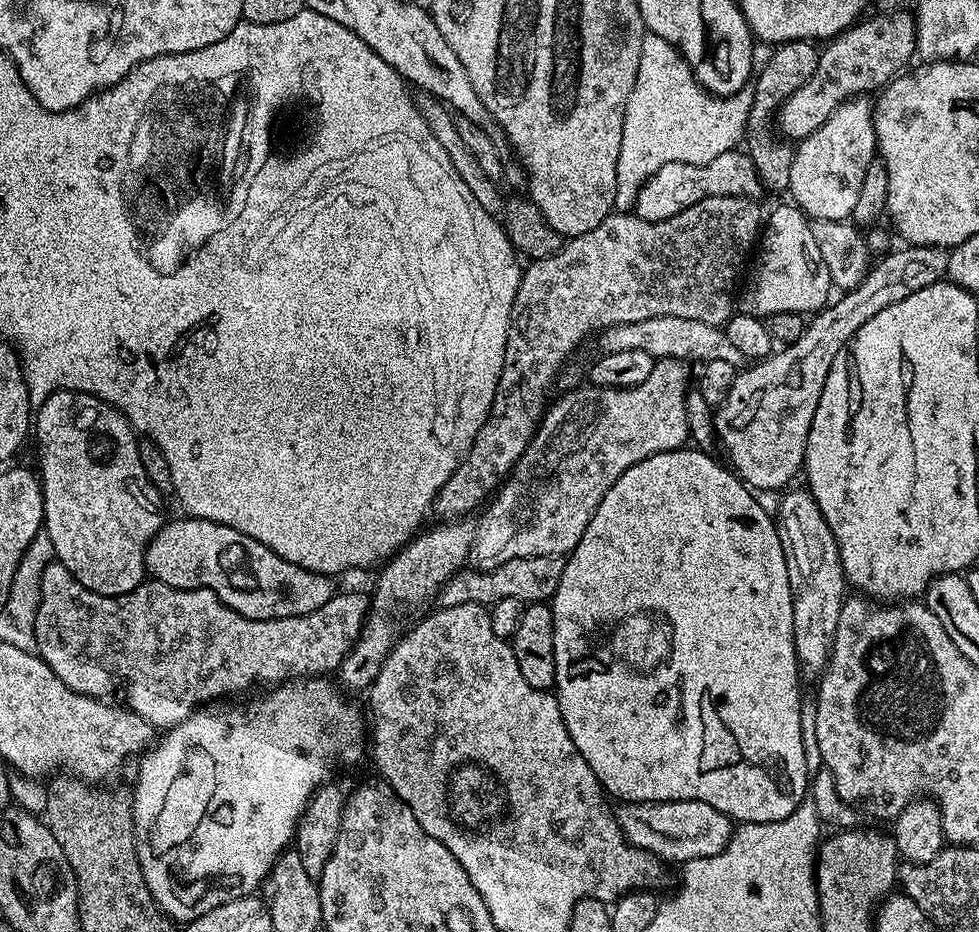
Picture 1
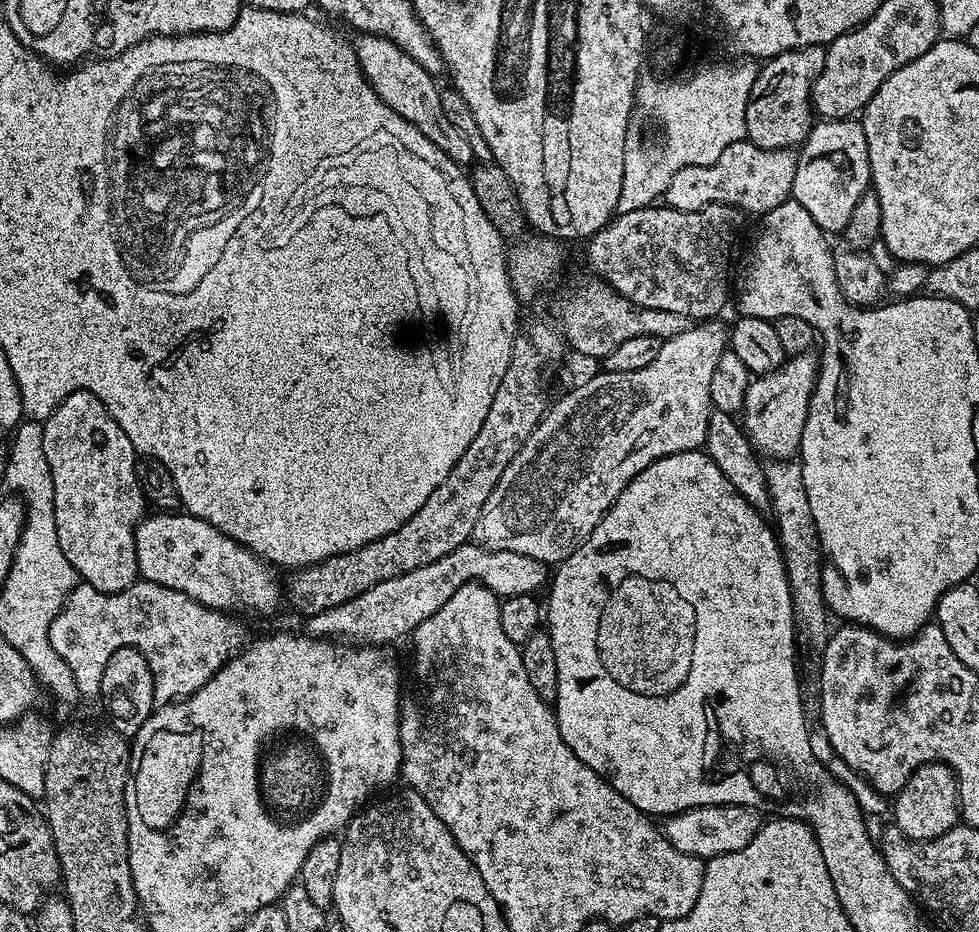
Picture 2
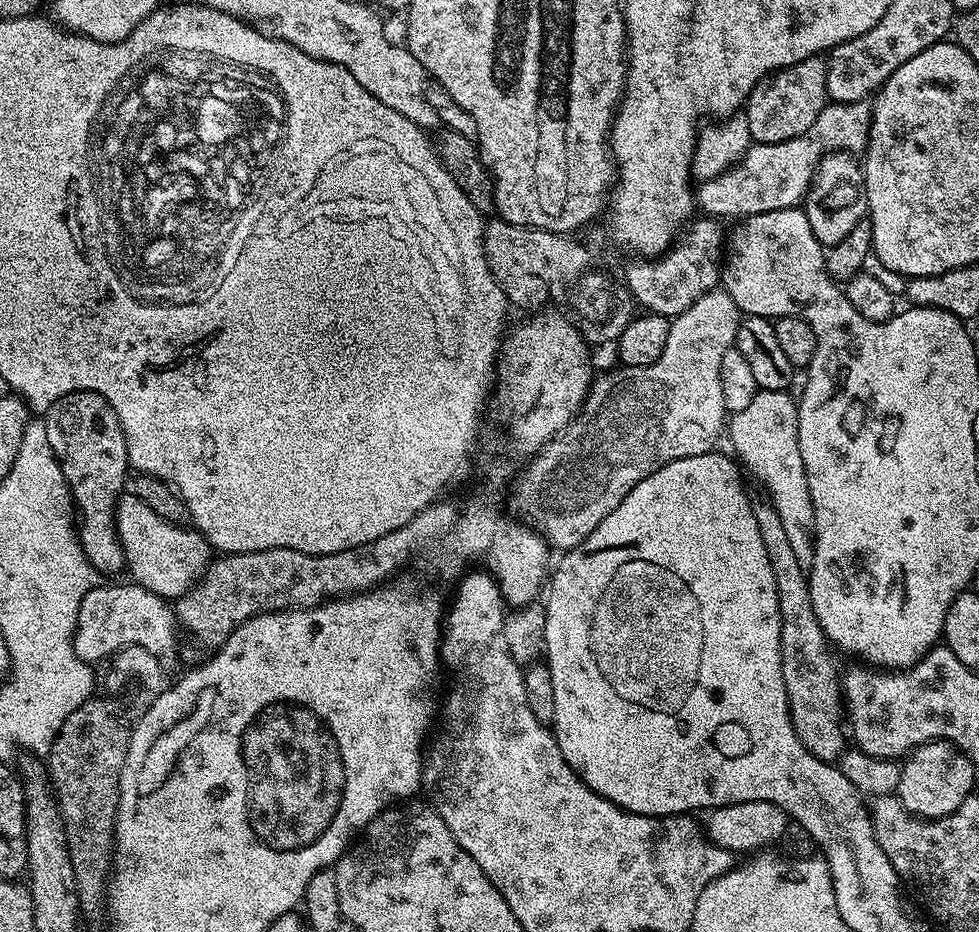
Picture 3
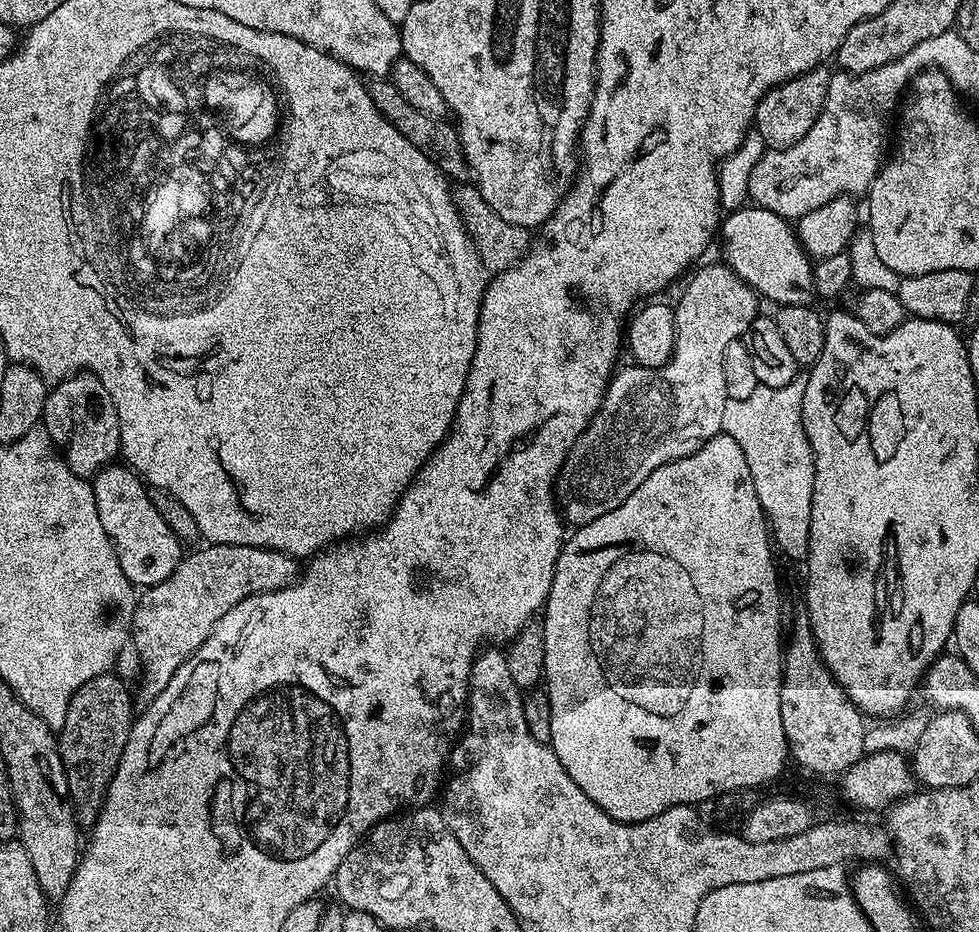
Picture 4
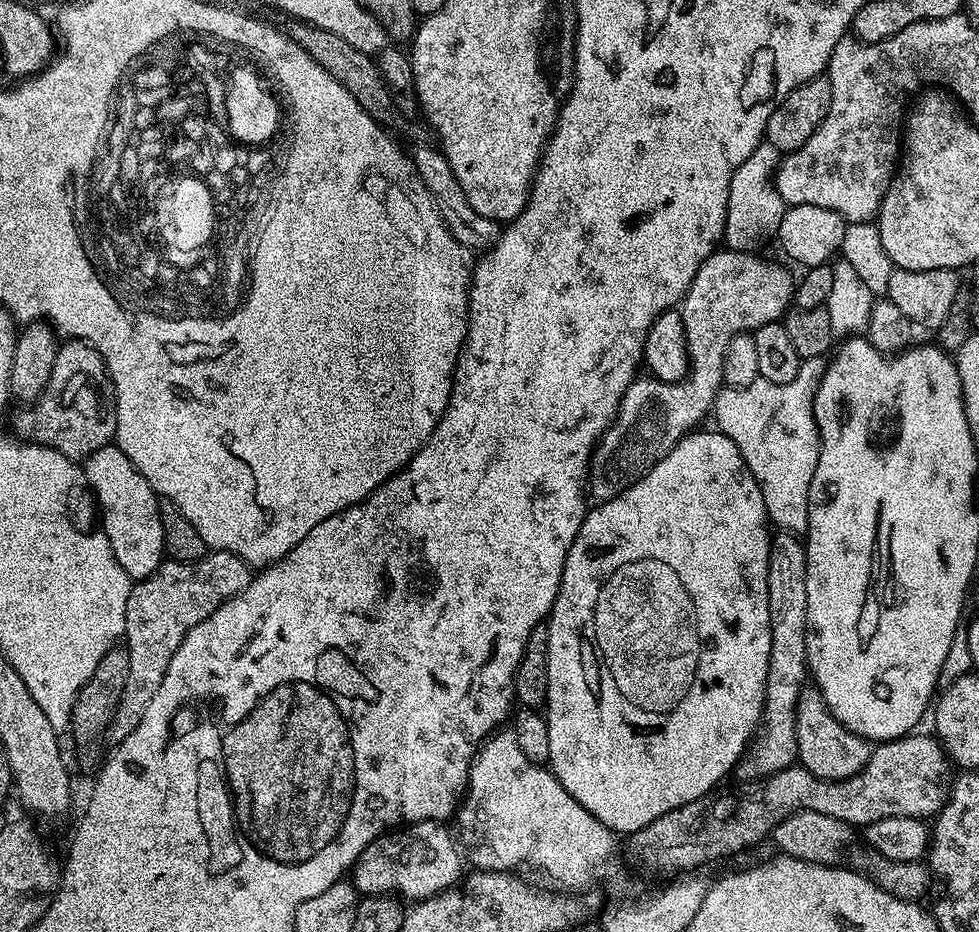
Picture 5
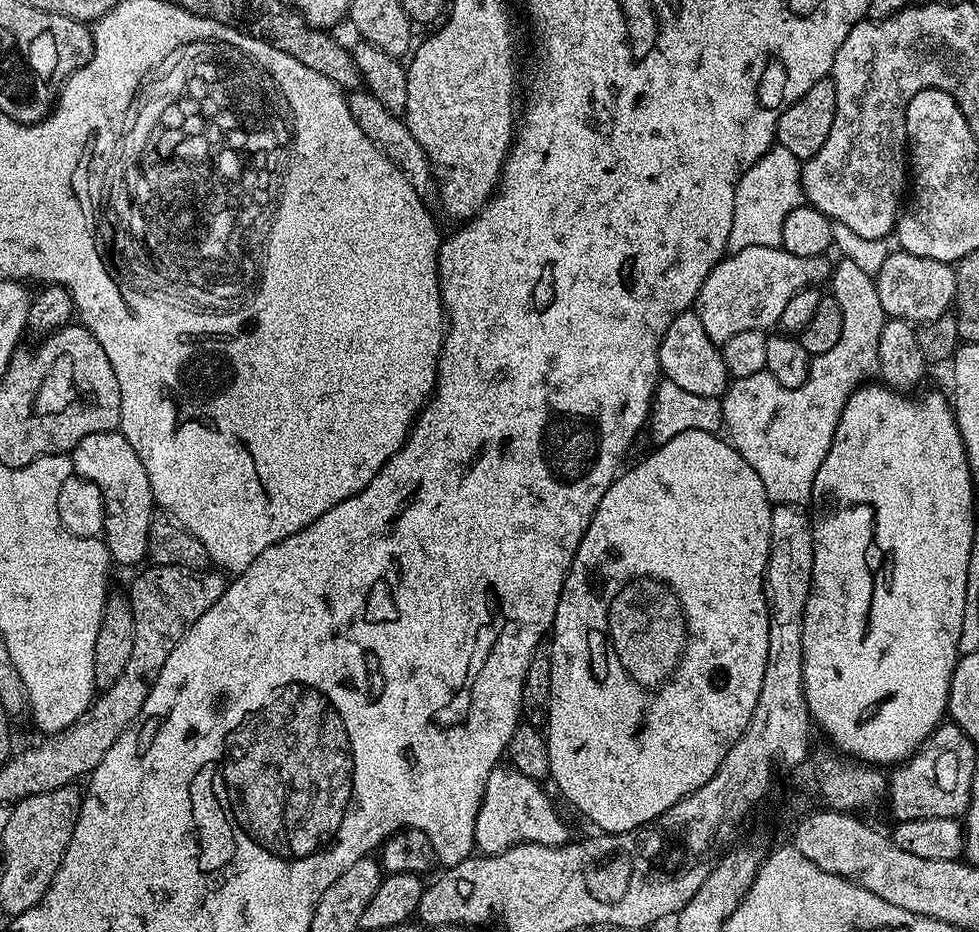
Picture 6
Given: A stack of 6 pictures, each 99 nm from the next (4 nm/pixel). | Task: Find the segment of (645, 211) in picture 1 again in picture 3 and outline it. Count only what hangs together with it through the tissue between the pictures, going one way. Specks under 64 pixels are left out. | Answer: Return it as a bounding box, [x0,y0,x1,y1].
[694,100,872,218]

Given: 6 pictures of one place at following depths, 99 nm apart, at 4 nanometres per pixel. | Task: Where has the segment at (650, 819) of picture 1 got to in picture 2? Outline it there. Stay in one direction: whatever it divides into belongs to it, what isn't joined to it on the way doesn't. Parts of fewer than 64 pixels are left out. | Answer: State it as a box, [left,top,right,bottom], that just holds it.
[662,804,761,858]

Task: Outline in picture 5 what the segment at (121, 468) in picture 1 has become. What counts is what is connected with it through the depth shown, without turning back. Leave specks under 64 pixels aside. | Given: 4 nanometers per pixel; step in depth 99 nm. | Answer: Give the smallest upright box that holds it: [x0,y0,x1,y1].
[15,339,116,462]

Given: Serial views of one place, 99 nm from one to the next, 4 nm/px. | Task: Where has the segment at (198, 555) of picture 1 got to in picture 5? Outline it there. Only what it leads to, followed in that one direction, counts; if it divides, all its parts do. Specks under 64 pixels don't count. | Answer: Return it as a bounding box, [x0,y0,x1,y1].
[82,443,166,582]

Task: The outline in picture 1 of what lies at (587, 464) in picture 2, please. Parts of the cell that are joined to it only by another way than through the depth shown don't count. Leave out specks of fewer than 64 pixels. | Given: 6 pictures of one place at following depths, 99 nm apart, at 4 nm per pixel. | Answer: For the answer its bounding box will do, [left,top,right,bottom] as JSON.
[470,360,689,572]

